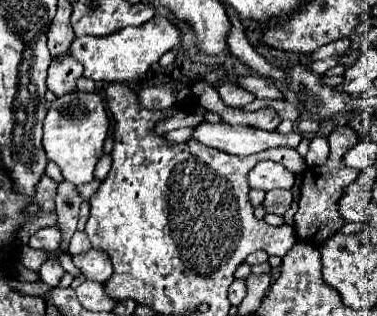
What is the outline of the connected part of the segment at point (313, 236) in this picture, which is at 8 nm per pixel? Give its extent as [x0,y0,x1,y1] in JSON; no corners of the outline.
[293,127,359,247]

